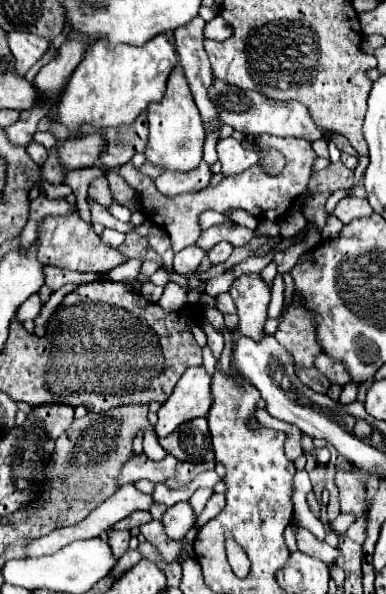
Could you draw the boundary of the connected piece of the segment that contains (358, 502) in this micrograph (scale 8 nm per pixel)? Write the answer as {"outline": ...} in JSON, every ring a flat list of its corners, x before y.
{"outline":[[339,473,337,475,337,485,343,491,343,495,341,495,343,513,355,513,355,515,361,517,365,489,359,483,359,479,355,479,355,475,351,475,351,473]]}

